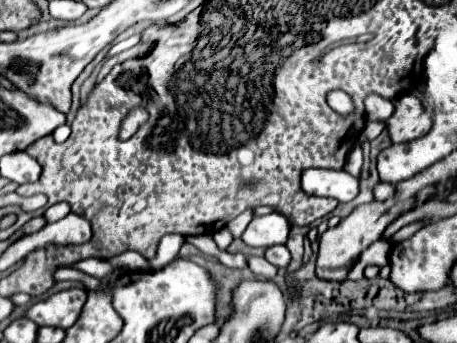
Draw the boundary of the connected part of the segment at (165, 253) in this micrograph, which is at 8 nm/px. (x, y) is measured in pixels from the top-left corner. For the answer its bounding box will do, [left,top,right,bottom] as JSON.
[149,234,185,268]

